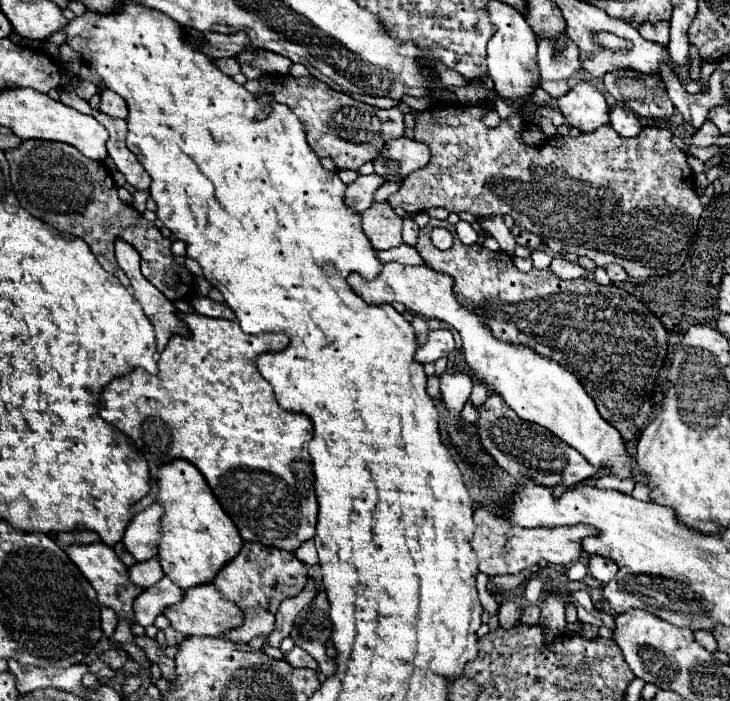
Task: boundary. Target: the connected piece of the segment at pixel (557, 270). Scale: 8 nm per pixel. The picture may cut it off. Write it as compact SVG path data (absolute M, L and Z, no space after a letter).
M554 256L552 262L550 262L550 268L562 280L572 280L572 278L582 278L584 276L584 270L582 270L582 266L578 262L568 262L562 256Z

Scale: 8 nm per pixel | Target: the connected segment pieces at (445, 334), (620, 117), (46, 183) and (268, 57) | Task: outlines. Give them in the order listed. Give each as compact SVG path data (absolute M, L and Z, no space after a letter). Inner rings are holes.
M442 328L442 330L430 330L428 332L428 340L424 346L418 348L414 360L420 362L420 364L426 364L426 362L434 362L442 356L448 356L450 352L454 352L456 348L456 342L454 342L454 336L450 330Z
M612 106L610 108L610 126L620 134L620 136L636 136L636 132L642 130L638 118L634 112L628 112L628 108L622 106Z
M24 140L18 148L6 152L10 164L12 188L22 204L32 216L40 218L48 226L74 234L82 238L94 252L100 266L114 274L124 286L128 286L126 274L120 270L114 258L114 238L120 236L132 244L142 256L142 274L170 300L188 298L192 294L192 274L176 264L170 246L170 238L162 238L160 230L148 222L136 208L126 206L118 198L118 186L108 172L106 164L88 160L78 148L50 140Z
M244 52L238 54L242 64L242 74L248 76L248 80L260 78L262 74L288 74L292 62L284 56L276 56L274 52Z

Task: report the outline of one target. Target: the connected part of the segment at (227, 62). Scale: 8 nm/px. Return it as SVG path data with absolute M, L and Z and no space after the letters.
M222 58L222 60L216 60L216 64L218 64L222 70L226 70L224 74L228 74L228 76L240 74L240 64L238 64L236 58Z

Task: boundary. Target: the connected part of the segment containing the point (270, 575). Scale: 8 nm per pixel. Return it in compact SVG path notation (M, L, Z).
M244 542L238 556L234 556L226 566L220 568L220 572L214 576L212 584L216 590L232 604L236 604L244 612L244 624L240 628L232 628L224 632L224 636L230 642L236 644L248 644L256 636L268 636L274 628L274 616L278 612L278 606L288 596L296 596L304 590L304 584L308 582L308 570L306 564L302 564L292 552L262 546L256 542Z

